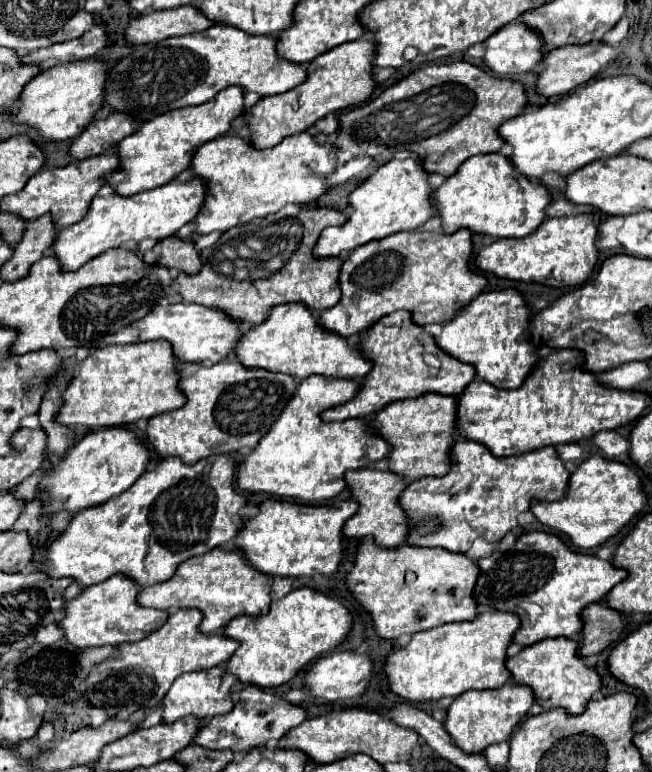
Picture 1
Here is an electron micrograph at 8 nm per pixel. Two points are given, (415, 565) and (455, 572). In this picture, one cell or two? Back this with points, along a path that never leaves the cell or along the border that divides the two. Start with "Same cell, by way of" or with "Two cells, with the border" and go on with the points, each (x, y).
Same cell, by way of (450, 579)

